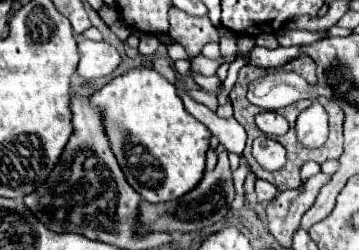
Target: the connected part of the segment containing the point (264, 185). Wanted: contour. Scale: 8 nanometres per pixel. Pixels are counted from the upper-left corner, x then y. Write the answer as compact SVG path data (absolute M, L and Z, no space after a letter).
M257 180L257 184L255 184L255 192L257 192L257 202L259 202L259 204L271 202L271 200L279 194L279 190L277 190L273 184L265 182L265 180Z

